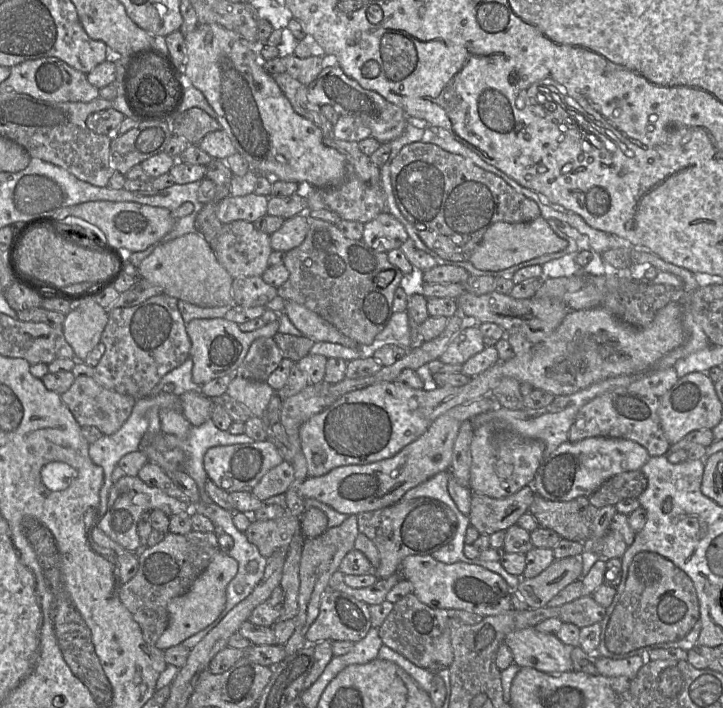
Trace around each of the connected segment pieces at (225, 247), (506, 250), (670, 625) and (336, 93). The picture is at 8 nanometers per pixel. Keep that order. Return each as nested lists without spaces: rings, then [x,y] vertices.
[[[237,220],[223,224],[213,252],[218,262],[235,279],[239,277],[261,277],[269,267],[268,258],[272,251],[268,234],[257,230],[251,222]]]
[[[541,215],[524,223],[497,222],[485,232],[469,262],[480,270],[499,271],[545,254],[564,250],[568,243],[558,237]]]
[[[642,551],[629,565],[625,589],[605,628],[605,644],[614,654],[626,654],[656,643],[679,641],[699,616],[699,600],[690,577],[660,554]]]
[[[339,66],[323,68],[318,77],[307,86],[307,95],[308,100],[315,105],[331,105],[339,115],[358,119],[371,130],[371,136],[381,144],[399,138],[407,125],[408,115],[402,108],[387,101],[375,91],[362,88]]]

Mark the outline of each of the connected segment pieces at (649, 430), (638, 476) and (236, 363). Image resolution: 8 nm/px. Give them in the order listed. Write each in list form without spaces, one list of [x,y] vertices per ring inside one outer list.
[[[627,387],[606,391],[580,408],[569,430],[568,441],[575,443],[594,436],[624,438],[642,445],[650,456],[667,455],[671,444],[662,430],[658,408],[659,398],[638,395]]]
[[[638,470],[619,473],[605,481],[588,499],[597,508],[613,505],[626,498],[637,499],[647,488],[645,474]]]
[[[224,318],[194,319],[188,322],[186,332],[191,341],[190,358],[193,361],[193,382],[202,386],[215,378],[235,375],[254,340],[260,337],[273,338],[278,332],[278,327],[279,320],[251,332],[242,332],[238,324]]]

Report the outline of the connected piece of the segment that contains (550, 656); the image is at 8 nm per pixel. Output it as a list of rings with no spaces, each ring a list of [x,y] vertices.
[[[529,627],[510,632],[503,644],[509,647],[514,663],[520,667],[550,674],[574,670],[571,660],[573,646],[564,644],[554,634]]]

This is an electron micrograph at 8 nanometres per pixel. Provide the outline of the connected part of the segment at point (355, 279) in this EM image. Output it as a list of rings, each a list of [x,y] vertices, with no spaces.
[[[307,216],[308,231],[304,241],[285,252],[284,266],[289,271],[287,281],[277,288],[277,295],[285,301],[293,301],[317,313],[345,336],[356,341],[361,348],[372,349],[377,335],[387,326],[393,312],[395,291],[404,277],[402,271],[393,265],[387,252],[369,247],[362,238],[352,240],[330,222]]]

